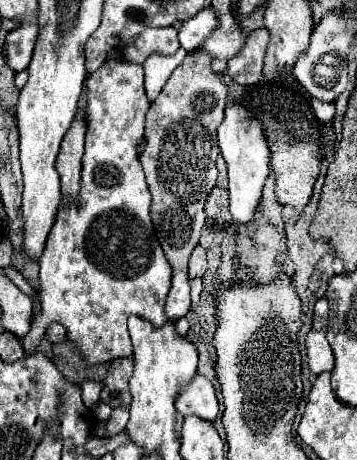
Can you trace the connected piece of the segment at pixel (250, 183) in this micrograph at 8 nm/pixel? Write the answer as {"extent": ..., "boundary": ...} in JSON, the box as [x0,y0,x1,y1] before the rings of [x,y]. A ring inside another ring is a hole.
{"extent":[218,104,270,224],"boundary":[[[232,104],[224,112],[224,122],[218,128],[220,154],[228,164],[230,180],[230,214],[238,224],[250,224],[256,208],[262,202],[262,188],[270,172],[270,150],[264,140],[260,122],[256,122],[248,110],[240,104]]]}

